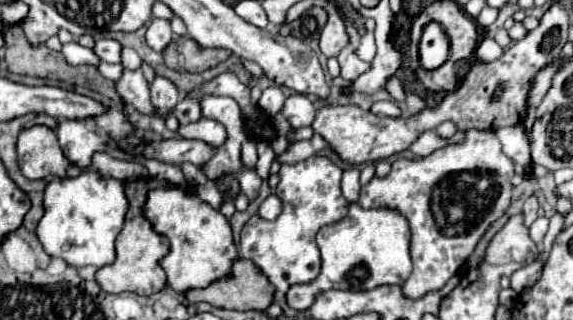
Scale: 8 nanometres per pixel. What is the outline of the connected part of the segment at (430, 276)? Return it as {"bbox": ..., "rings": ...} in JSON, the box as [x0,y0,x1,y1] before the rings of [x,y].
{"bbox":[358,130,514,298],"rings":[[[466,130],[462,144],[440,148],[424,160],[398,158],[388,176],[374,176],[362,188],[358,204],[364,210],[398,210],[410,224],[414,270],[402,286],[408,298],[420,298],[430,290],[440,290],[458,272],[484,230],[508,208],[512,176],[514,162],[502,152],[498,138],[492,132]]]}

